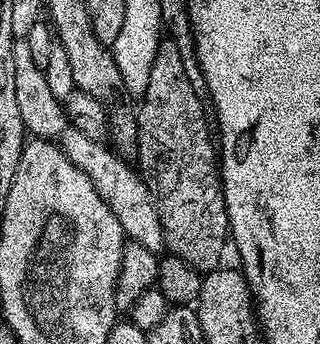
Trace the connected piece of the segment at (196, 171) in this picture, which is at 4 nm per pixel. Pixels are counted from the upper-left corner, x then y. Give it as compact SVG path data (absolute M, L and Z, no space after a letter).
M170 39L161 40L154 55L154 63L150 63L150 83L139 105L140 109L135 110L138 127L135 160L140 161L139 168L148 182L148 188L152 190L152 198L156 200L158 219L164 232L164 249L171 256L184 260L201 275L221 268L223 261L220 260L224 257L224 244L229 244L230 230L228 208L220 184L218 149L214 144L213 130L212 133L208 130L210 117L209 114L208 117L204 114L205 102L200 101L198 95L194 95L194 87L190 87L186 67L182 67L182 55Z

